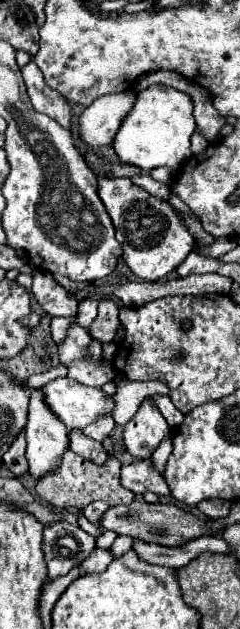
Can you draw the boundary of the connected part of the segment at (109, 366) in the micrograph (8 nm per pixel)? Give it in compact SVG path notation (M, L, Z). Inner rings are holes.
M72 322L66 338L58 344L60 362L68 368L68 378L86 386L102 388L106 382L116 378L116 370L112 362L104 364L104 362L92 360L88 352L90 344L92 344L90 332Z

